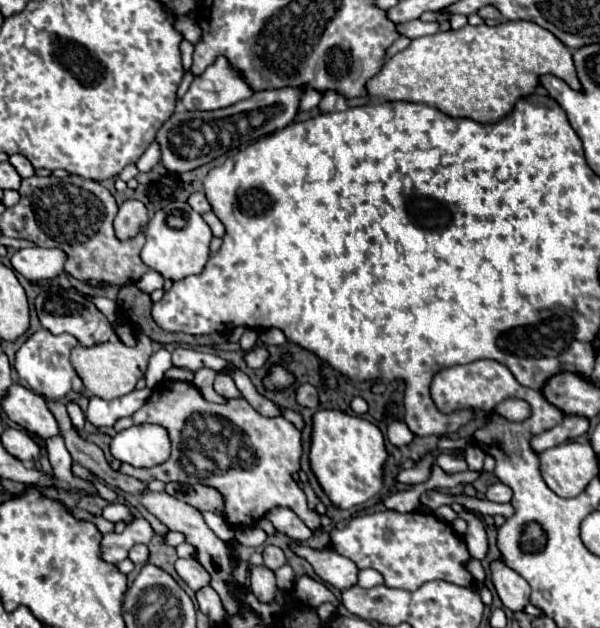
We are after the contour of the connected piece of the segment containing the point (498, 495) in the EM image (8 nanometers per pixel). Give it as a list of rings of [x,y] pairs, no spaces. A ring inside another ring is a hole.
[[[501,482],[489,486],[489,490],[487,490],[487,500],[491,500],[491,502],[505,504],[505,502],[511,502],[511,498],[513,498],[513,490]]]

